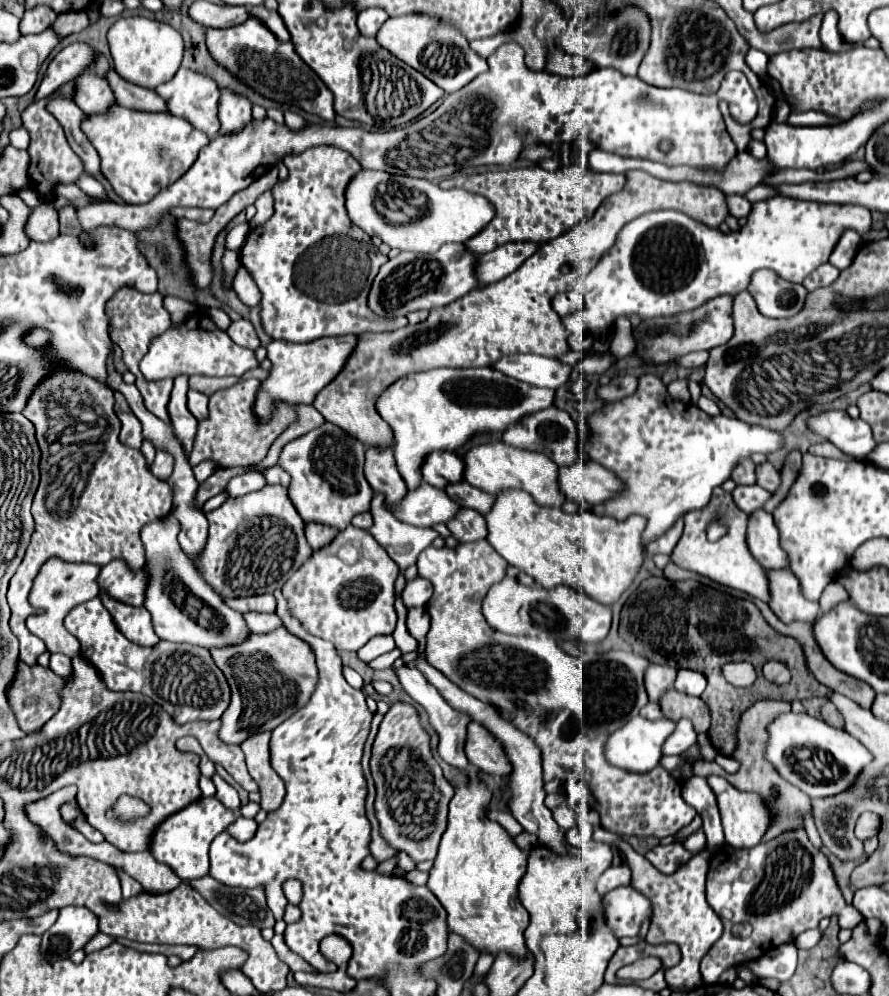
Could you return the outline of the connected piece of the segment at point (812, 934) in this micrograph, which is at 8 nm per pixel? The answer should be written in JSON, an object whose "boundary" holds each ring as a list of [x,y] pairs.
{"boundary":[[[823,919],[817,929],[809,929],[809,931],[805,931],[803,935],[799,935],[799,937],[795,939],[797,949],[811,949],[811,947],[815,947],[827,927],[829,927],[829,919]]]}

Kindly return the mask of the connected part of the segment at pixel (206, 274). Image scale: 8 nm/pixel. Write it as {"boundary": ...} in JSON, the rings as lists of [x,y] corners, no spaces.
{"boundary":[[[271,167],[265,175],[261,175],[257,181],[253,181],[245,191],[239,191],[237,195],[233,195],[231,199],[229,199],[229,203],[223,203],[217,211],[215,211],[215,217],[209,221],[209,223],[195,223],[195,221],[179,221],[179,237],[181,237],[181,241],[183,241],[183,245],[185,245],[185,251],[187,251],[187,261],[189,261],[189,265],[191,265],[191,269],[193,269],[193,275],[195,275],[195,285],[199,287],[199,289],[205,289],[205,287],[209,287],[209,283],[211,283],[211,279],[213,279],[213,265],[211,265],[211,253],[213,253],[213,245],[215,245],[215,239],[217,239],[217,235],[227,227],[227,223],[235,217],[235,215],[239,215],[247,205],[251,205],[251,203],[255,203],[255,199],[263,193],[263,191],[267,191],[267,189],[271,189],[273,187],[273,183],[277,181],[277,167]]]}

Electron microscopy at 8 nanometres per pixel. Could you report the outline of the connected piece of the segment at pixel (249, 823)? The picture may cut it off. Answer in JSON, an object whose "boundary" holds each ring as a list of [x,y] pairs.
{"boundary":[[[239,815],[239,819],[235,819],[233,825],[227,827],[227,831],[229,831],[233,837],[241,839],[241,841],[249,839],[251,833],[255,833],[255,829],[257,829],[257,821],[255,821],[255,819],[247,819],[247,817],[243,817],[243,815]]]}

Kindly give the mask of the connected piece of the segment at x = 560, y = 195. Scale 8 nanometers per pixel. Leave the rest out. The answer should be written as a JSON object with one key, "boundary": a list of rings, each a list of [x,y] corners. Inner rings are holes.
{"boundary":[[[569,165],[569,167],[559,167],[557,171],[545,171],[541,167],[523,167],[523,169],[509,169],[509,171],[491,171],[481,175],[461,175],[461,177],[443,179],[439,185],[443,189],[461,187],[465,191],[483,195],[493,203],[495,217],[489,221],[485,229],[481,229],[481,233],[465,241],[467,251],[471,251],[473,255],[483,255],[509,241],[545,243],[569,231],[575,223],[583,219],[591,219],[597,207],[609,195],[621,191],[625,183],[627,183],[625,175],[589,173],[589,171],[585,173],[583,167]],[[525,177],[531,179],[525,181]],[[525,183],[527,183],[527,197],[525,197]]]}

